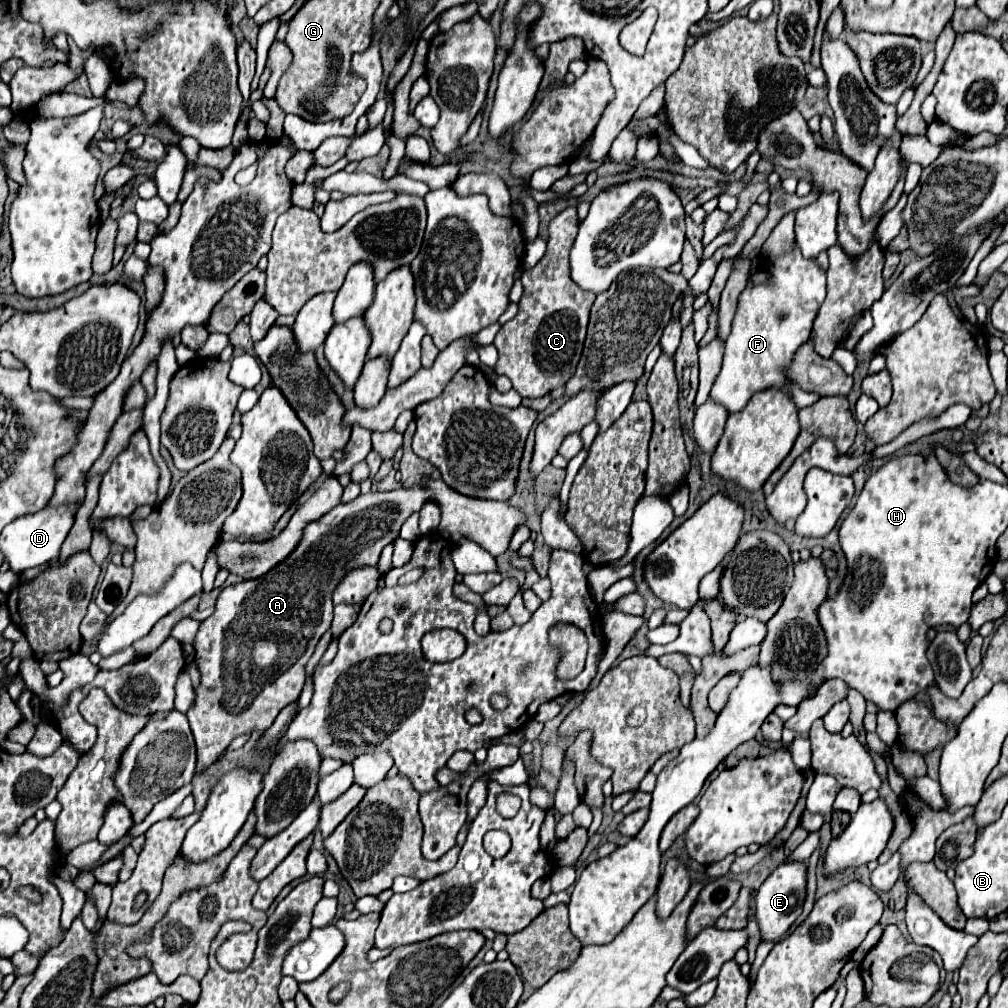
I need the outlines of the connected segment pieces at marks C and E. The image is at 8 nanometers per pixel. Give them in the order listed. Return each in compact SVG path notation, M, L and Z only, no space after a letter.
M576 208L560 212L550 222L548 230L550 236L544 258L534 268L522 272L520 282L524 286L524 294L518 302L518 314L500 328L494 340L500 354L494 372L498 376L508 376L512 388L522 398L542 398L570 380L582 354L590 306L596 298L596 294L572 284L568 270L568 254L578 232Z
M788 860L782 862L774 872L764 880L756 892L756 920L760 926L762 940L776 940L788 932L792 922L802 914L802 904L806 898L806 864Z

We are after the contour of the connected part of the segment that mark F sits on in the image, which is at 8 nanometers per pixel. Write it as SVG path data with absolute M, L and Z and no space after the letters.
M796 244L782 256L766 258L764 268L770 276L768 282L746 286L746 290L740 294L736 318L732 320L732 330L726 338L722 370L710 392L710 398L726 406L730 414L740 412L752 394L780 384L788 390L798 408L812 406L820 398L818 394L804 392L792 384L784 376L784 368L792 362L794 352L808 340L812 332L814 318L826 296L826 274L816 260L806 260Z

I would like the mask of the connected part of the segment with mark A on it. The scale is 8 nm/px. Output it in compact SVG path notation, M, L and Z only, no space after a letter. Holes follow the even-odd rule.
M426 480L416 482L408 490L400 488L392 492L360 494L356 500L336 506L320 520L308 524L302 542L282 564L278 564L258 580L248 580L224 588L218 596L216 612L198 628L198 634L194 638L194 660L196 668L200 668L200 684L194 688L196 696L192 708L186 712L196 740L196 772L202 772L210 764L214 764L218 756L228 748L228 744L246 730L268 730L278 712L298 700L304 686L304 666L314 654L318 640L330 628L332 592L338 586L340 578L348 570L358 566L378 566L384 546L398 538L402 524L426 502L434 502L442 510L440 536L448 536L450 542L458 542L460 536L468 538L490 552L494 558L508 550L512 534L520 524L526 522L524 512L506 502L468 498L448 488L442 480ZM292 580L300 582L298 590L296 586L292 586Z

